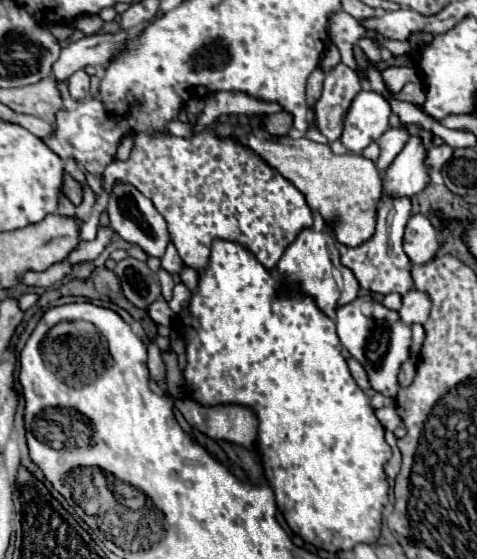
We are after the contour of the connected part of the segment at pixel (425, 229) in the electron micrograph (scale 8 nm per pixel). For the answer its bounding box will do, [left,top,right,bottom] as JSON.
[403,214,439,264]

